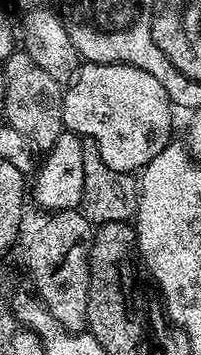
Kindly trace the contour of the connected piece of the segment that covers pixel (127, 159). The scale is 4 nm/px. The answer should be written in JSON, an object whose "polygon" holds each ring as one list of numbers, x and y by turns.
{"polygon":[[84,64,63,94,63,124,80,137,92,137,101,151,101,159,113,167,113,171,134,174,142,171,167,145,172,144,171,109,172,94,149,71,141,71,132,65]]}

